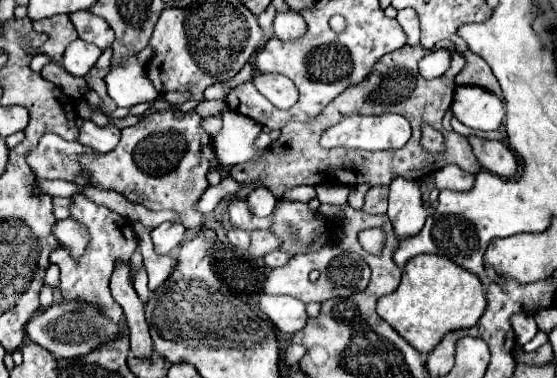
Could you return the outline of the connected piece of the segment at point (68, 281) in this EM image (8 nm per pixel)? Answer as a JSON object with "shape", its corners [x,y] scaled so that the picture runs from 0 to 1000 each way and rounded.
{"shape":[[[138,508],[127,519],[127,540],[124,540],[124,561],[127,561],[127,577],[145,587],[149,598],[156,598],[160,608],[160,624],[163,624],[163,640],[160,640],[160,656],[153,661],[153,672],[135,688],[124,667],[120,651],[106,651],[102,661],[92,667],[92,693],[99,693],[110,714],[110,778],[113,788],[127,794],[127,788],[142,788],[142,794],[156,794],[156,799],[167,799],[181,815],[181,825],[189,836],[199,836],[206,852],[221,836],[221,820],[217,810],[199,788],[199,772],[196,772],[196,735],[199,735],[199,720],[203,720],[203,704],[210,688],[224,688],[232,693],[235,672],[242,667],[246,656],[246,630],[242,630],[242,614],[235,608],[235,593],[232,582],[217,577],[210,561],[196,556],[192,545],[178,545],[171,540],[167,529],[160,529],[153,513]]]}

